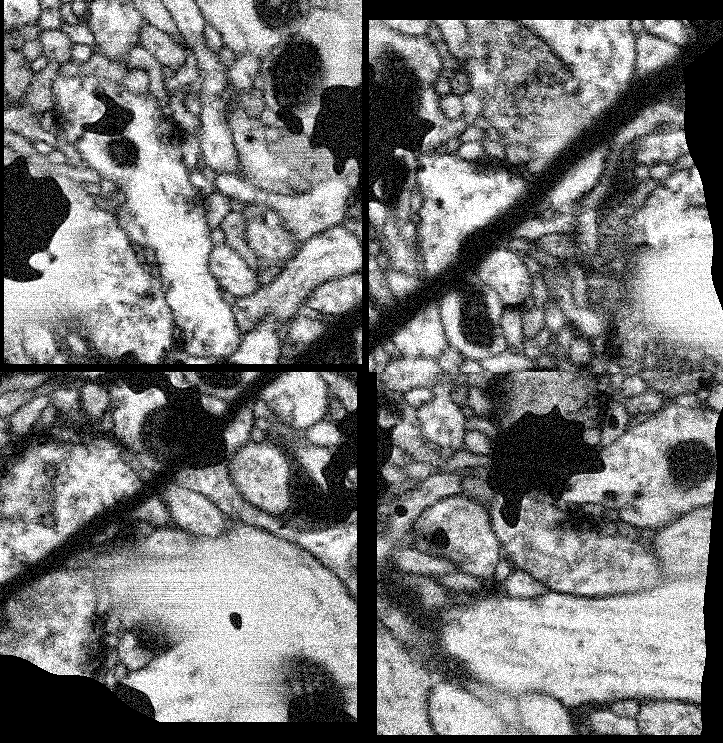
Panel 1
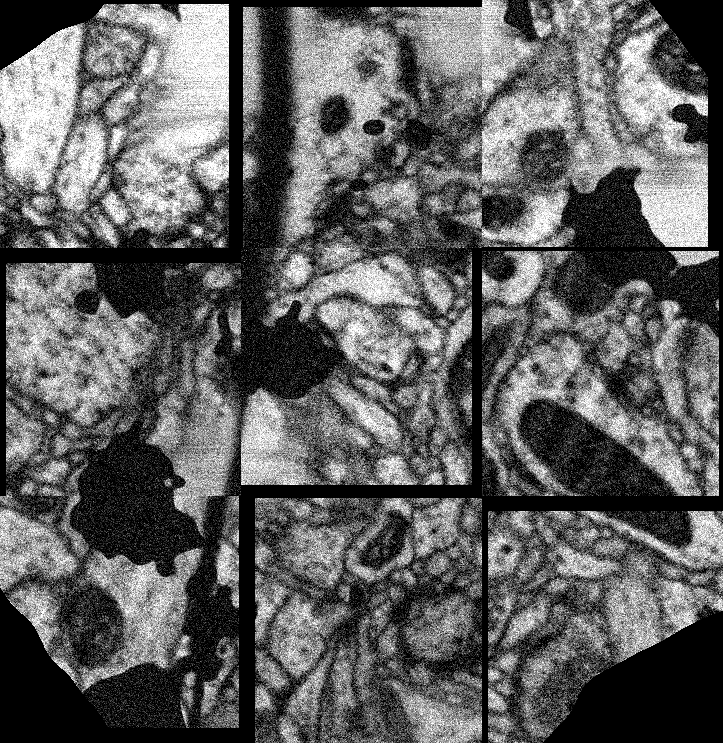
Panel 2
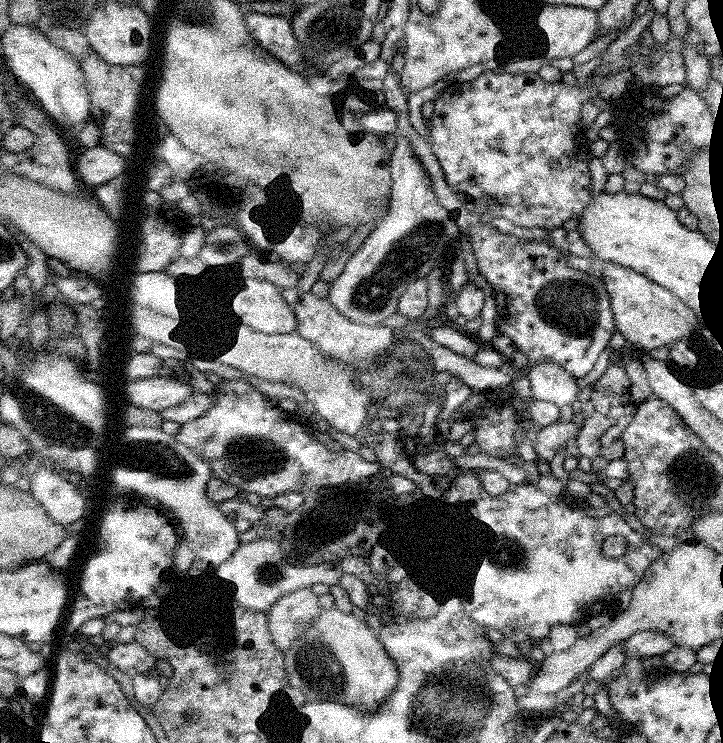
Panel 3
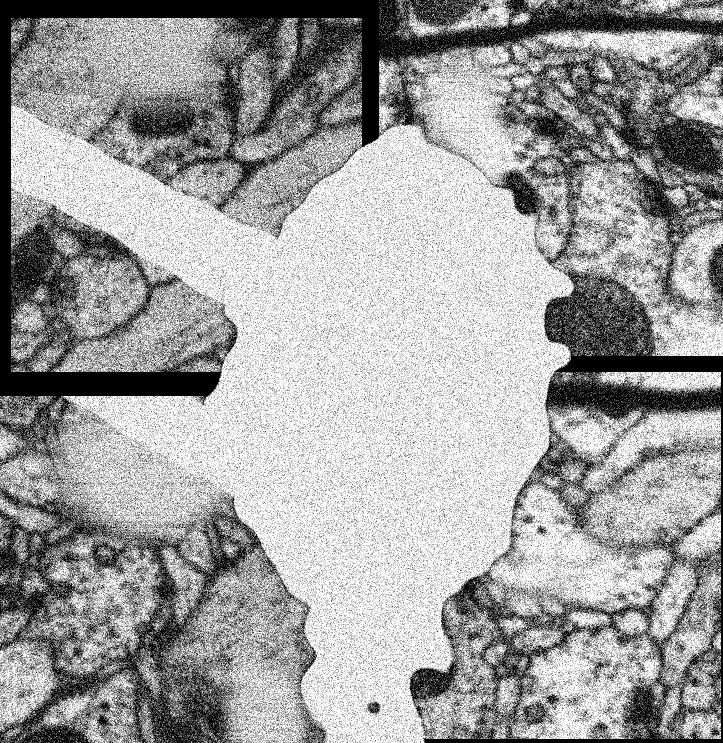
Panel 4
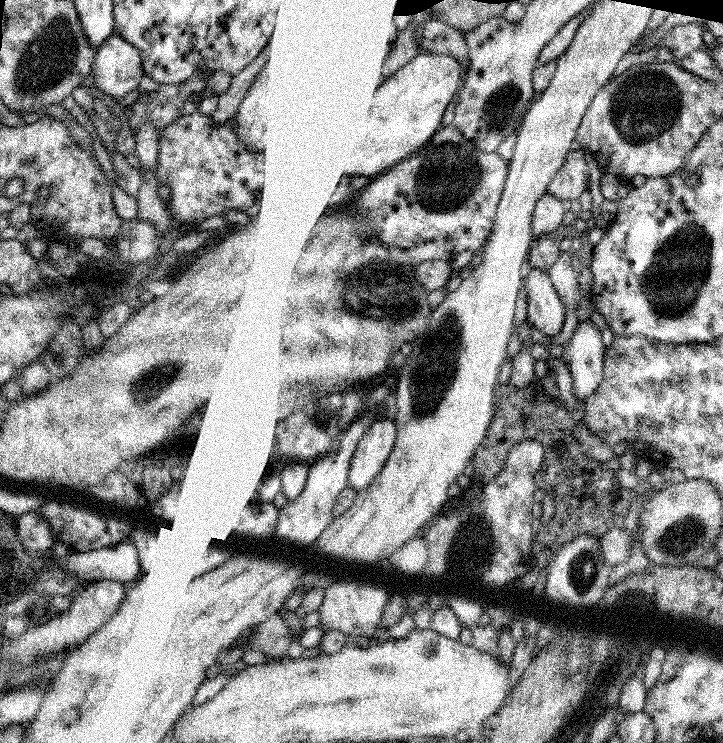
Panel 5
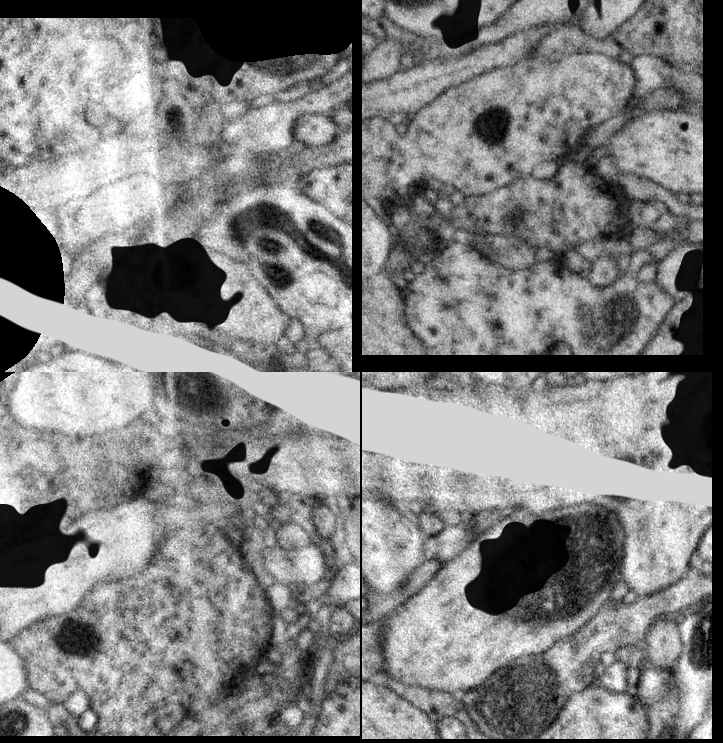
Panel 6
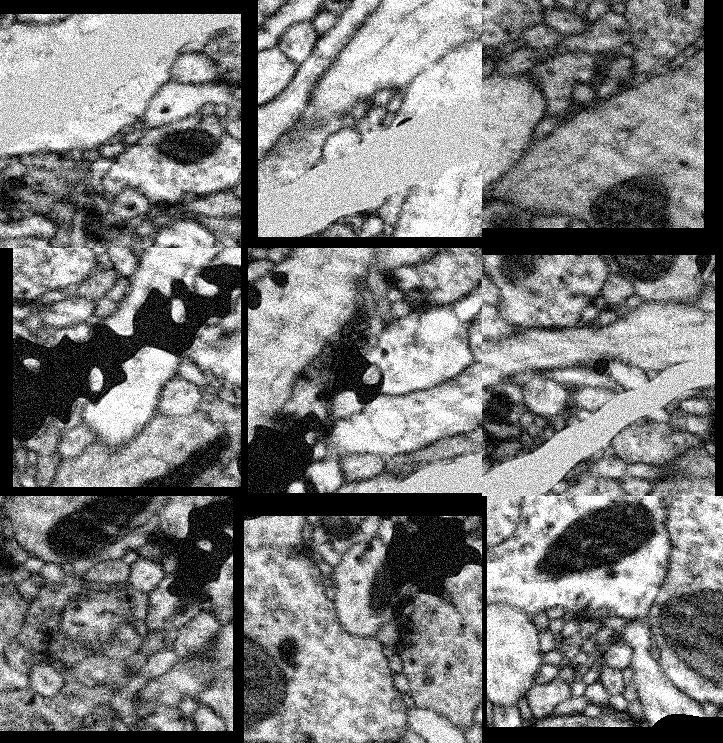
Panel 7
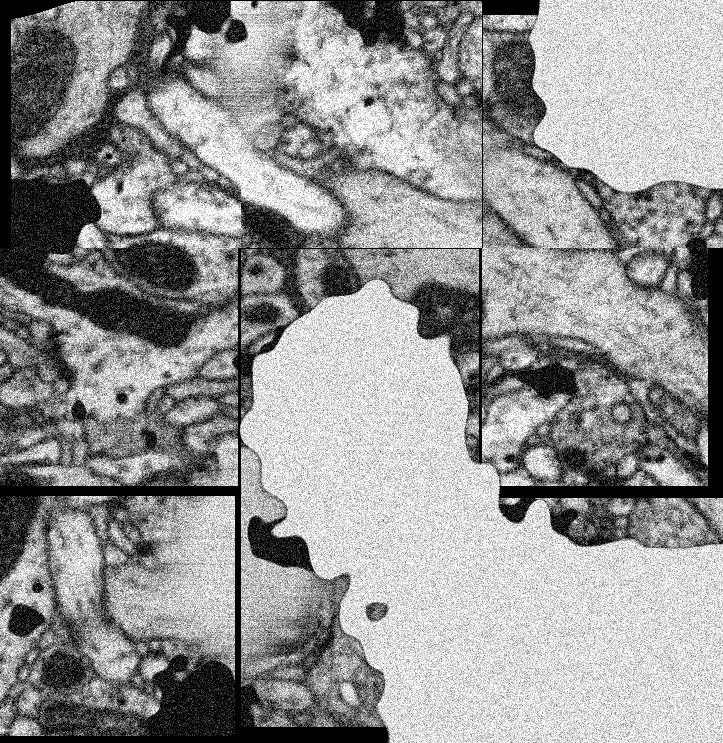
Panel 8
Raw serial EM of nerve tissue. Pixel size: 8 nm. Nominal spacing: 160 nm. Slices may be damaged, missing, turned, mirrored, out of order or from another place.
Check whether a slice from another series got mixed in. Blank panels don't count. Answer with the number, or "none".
6

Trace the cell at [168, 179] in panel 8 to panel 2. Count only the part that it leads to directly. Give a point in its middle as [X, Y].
[298, 636]

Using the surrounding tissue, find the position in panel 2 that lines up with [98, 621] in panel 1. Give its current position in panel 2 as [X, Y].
[12, 468]

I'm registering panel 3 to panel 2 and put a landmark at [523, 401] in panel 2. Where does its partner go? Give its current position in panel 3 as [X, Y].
[145, 527]

